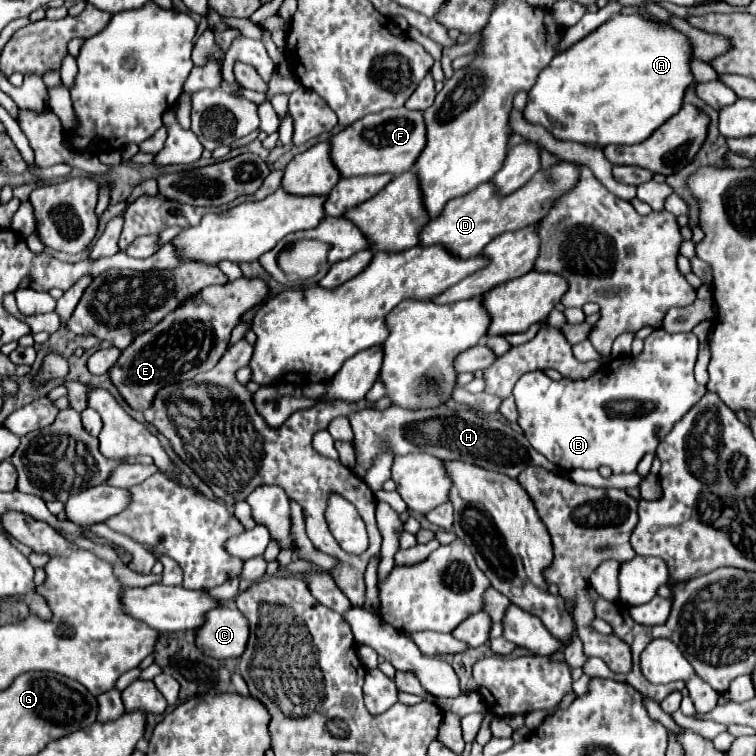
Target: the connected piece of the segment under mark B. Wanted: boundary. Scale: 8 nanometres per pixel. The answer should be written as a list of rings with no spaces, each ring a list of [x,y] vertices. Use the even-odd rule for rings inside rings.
[[[654,330],[644,344],[644,350],[638,356],[624,356],[614,358],[608,364],[600,366],[600,370],[586,380],[550,380],[544,372],[528,372],[524,374],[516,386],[514,386],[514,400],[518,410],[518,424],[524,430],[524,436],[536,448],[540,454],[544,454],[550,462],[560,466],[562,470],[574,470],[574,468],[600,468],[610,466],[614,474],[634,472],[638,462],[646,452],[656,452],[656,446],[668,430],[706,394],[706,388],[700,386],[694,380],[694,364],[698,354],[698,338],[692,332],[682,334],[666,334],[664,330]],[[638,380],[650,380],[654,384],[650,386],[638,386]],[[620,400],[636,400],[640,404],[652,404],[650,412],[624,418],[624,416],[612,416],[608,418],[608,404],[620,402]]]

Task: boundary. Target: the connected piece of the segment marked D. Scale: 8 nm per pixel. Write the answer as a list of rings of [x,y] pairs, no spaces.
[[[558,162],[548,170],[536,172],[526,186],[522,186],[512,194],[496,194],[498,188],[492,182],[480,184],[464,198],[448,202],[442,214],[424,226],[420,234],[420,244],[422,246],[444,244],[444,248],[448,248],[452,254],[460,258],[476,256],[496,236],[540,222],[552,210],[556,200],[568,194],[578,184],[578,178],[580,178],[580,166],[576,166],[574,162]]]

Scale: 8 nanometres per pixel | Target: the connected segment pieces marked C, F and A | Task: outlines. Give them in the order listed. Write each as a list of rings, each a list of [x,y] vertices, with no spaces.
[[[236,608],[212,610],[208,622],[196,634],[196,642],[200,642],[204,654],[212,654],[212,658],[238,658],[248,644],[248,618]]]
[[[386,108],[378,114],[368,114],[356,120],[352,126],[330,138],[332,160],[342,177],[379,174],[404,174],[412,170],[420,152],[426,146],[426,126],[422,110]]]
[[[616,14],[586,38],[560,52],[540,74],[528,92],[524,118],[542,124],[560,140],[608,144],[640,144],[680,108],[686,88],[694,82],[690,62],[694,60],[692,42],[666,22],[654,22],[644,16]]]

